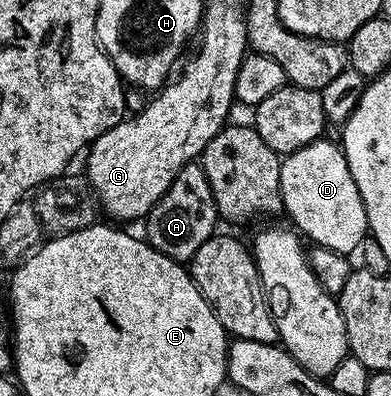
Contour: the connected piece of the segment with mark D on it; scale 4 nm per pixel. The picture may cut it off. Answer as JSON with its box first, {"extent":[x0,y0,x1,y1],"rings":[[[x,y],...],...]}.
{"extent":[282,137,368,256],"rings":[[[320,137],[312,144],[282,158],[282,208],[285,217],[290,217],[289,221],[307,239],[310,237],[309,241],[313,245],[350,256],[353,255],[353,250],[368,238],[366,209],[356,188],[356,180],[352,180],[345,152],[337,141],[329,142],[328,138]]]}

